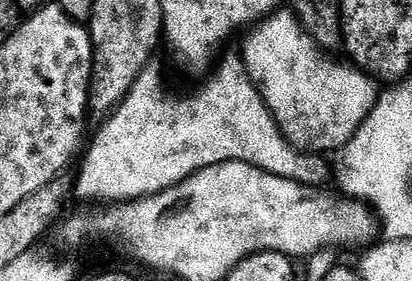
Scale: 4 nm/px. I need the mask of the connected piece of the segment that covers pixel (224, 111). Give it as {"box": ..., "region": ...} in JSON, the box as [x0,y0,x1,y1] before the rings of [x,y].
{"box":[75,53,333,203],"region":[[[229,53],[221,61],[217,70],[214,71],[213,75],[208,79],[207,83],[199,90],[196,91],[195,95],[173,95],[169,93],[165,87],[165,79],[161,72],[153,71],[152,66],[147,66],[139,73],[138,78],[134,81],[133,87],[130,89],[126,99],[123,101],[122,105],[116,109],[115,113],[112,114],[112,117],[108,120],[110,121],[107,126],[103,129],[103,135],[106,139],[105,143],[99,143],[93,146],[81,169],[79,179],[75,181],[75,193],[83,199],[97,199],[99,201],[106,201],[105,203],[113,203],[114,200],[119,197],[123,203],[127,203],[127,195],[125,195],[125,189],[133,189],[133,183],[128,183],[133,179],[131,171],[137,171],[135,173],[135,191],[143,189],[143,191],[155,191],[155,189],[161,189],[181,177],[185,177],[187,173],[199,169],[203,165],[213,165],[219,166],[225,162],[249,162],[253,166],[257,166],[261,170],[269,171],[270,174],[281,175],[282,178],[293,179],[295,184],[303,185],[310,189],[323,189],[326,188],[327,184],[330,183],[333,171],[330,165],[322,158],[322,154],[314,153],[311,151],[304,151],[298,149],[296,146],[284,136],[282,129],[276,123],[276,119],[272,114],[271,108],[264,101],[264,97],[255,81],[252,80],[251,75],[247,69],[246,60],[242,57],[242,54]]]}

